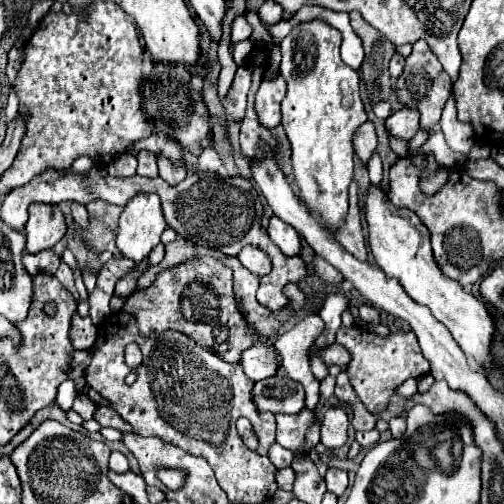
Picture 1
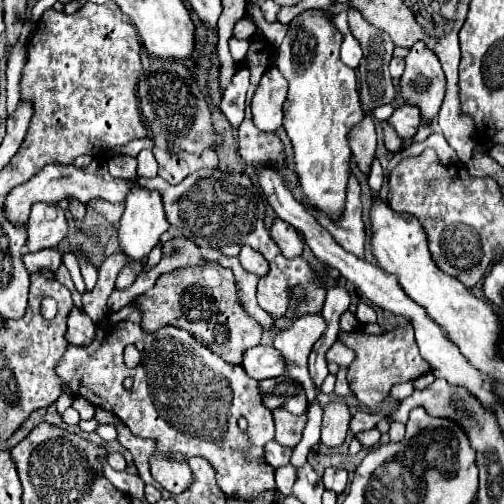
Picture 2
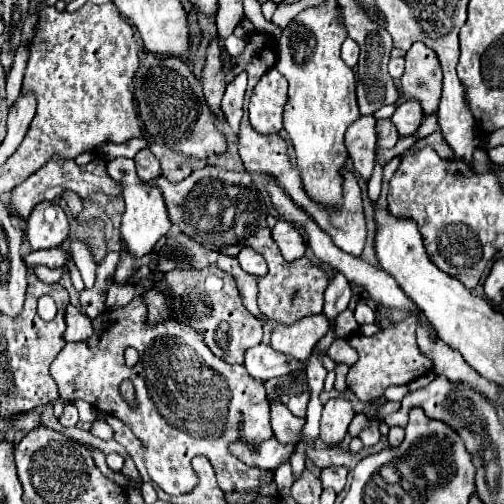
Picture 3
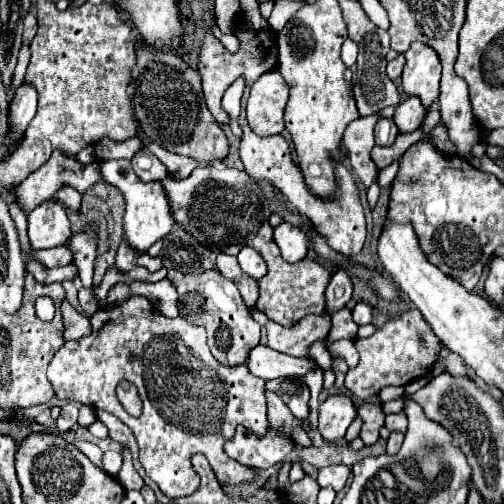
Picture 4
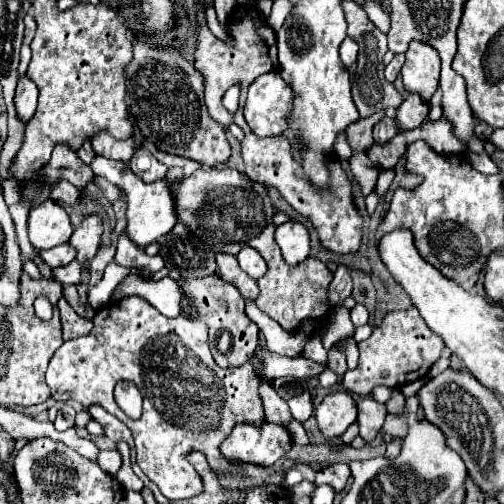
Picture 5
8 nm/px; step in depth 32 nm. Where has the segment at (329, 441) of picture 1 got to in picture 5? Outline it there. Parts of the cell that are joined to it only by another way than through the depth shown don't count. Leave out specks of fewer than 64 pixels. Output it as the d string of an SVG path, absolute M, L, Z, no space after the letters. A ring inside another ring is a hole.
M332 392L316 406L314 418L322 436L326 440L336 440L356 422L356 402L348 392Z

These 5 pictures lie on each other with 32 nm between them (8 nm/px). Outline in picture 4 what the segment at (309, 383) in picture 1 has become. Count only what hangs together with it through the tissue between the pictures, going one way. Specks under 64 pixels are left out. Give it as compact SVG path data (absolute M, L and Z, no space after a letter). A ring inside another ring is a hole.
M250 310L250 316L254 316L254 320L258 324L262 324L262 328L266 330L268 346L272 350L288 354L288 356L298 356L298 358L304 358L308 352L308 346L314 340L324 340L330 330L330 316L328 314L306 316L298 324L294 324L292 328L284 328L284 326L272 322L260 310Z

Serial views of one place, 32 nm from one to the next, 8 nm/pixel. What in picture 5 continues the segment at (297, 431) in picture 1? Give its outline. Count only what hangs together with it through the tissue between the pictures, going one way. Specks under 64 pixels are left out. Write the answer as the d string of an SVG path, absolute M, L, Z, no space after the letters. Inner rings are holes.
M256 360L256 374L258 374L258 380L260 380L260 398L264 402L264 412L266 412L266 420L272 420L274 424L284 424L288 426L288 422L292 420L292 414L288 410L288 404L284 398L280 398L276 394L276 390L272 388L272 382L268 378L264 378L260 374L262 366L258 364Z

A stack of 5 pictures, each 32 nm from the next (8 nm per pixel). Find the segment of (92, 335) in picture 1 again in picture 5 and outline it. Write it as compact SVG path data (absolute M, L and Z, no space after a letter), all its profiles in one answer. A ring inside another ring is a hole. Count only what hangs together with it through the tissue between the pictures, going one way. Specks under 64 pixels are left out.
M64 298L58 300L58 308L60 308L60 318L62 318L62 338L64 340L72 340L72 338L80 338L84 334L90 334L92 322L78 316Z

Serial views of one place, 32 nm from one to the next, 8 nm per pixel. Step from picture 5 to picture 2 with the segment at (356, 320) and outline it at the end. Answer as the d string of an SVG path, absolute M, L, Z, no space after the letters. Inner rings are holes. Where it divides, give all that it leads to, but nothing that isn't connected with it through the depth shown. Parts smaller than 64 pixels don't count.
M360 302L358 310L356 310L356 318L360 320L360 324L370 324L370 322L376 322L376 312L372 306Z

